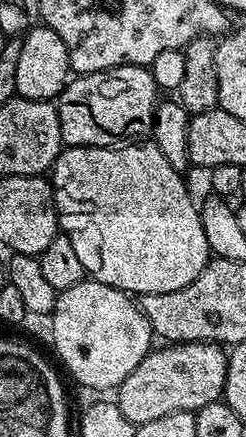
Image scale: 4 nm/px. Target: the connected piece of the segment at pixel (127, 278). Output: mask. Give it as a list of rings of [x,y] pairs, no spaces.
[[[143,139],[138,143],[123,143],[118,147],[108,147],[106,145],[72,145],[64,148],[60,152],[59,158],[55,161],[49,173],[51,188],[55,191],[55,210],[59,213],[59,224],[64,230],[67,229],[87,229],[92,225],[95,233],[99,236],[99,273],[97,280],[105,283],[114,289],[120,289],[122,293],[128,295],[142,295],[145,293],[160,293],[161,291],[177,291],[206,267],[208,261],[212,260],[213,254],[209,243],[205,243],[205,227],[201,227],[199,218],[199,205],[191,198],[191,193],[187,190],[187,185],[183,182],[184,174],[180,170],[173,168],[169,159],[161,155],[161,151],[155,146],[154,140]]]

